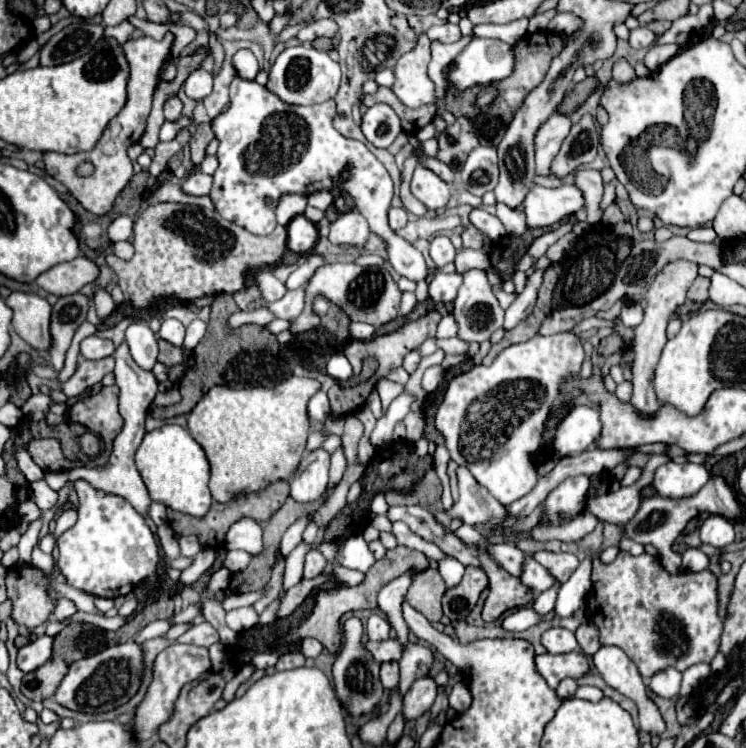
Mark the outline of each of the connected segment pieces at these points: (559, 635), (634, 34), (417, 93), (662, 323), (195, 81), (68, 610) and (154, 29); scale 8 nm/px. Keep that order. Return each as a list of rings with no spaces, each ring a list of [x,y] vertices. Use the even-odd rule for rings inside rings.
[[[551,628],[551,630],[547,630],[543,634],[541,642],[547,648],[547,652],[551,652],[551,654],[565,654],[565,652],[573,652],[573,650],[579,648],[575,634],[565,630],[565,628]]]
[[[641,26],[641,28],[637,28],[637,30],[631,30],[629,44],[631,44],[633,48],[651,48],[651,46],[655,44],[655,38],[657,38],[657,36],[655,36],[649,28]]]
[[[421,36],[417,46],[403,54],[395,66],[395,84],[393,92],[397,98],[409,106],[419,108],[423,104],[435,104],[435,82],[427,74],[427,66],[431,62],[431,40],[427,36]]]
[[[677,260],[677,262],[669,262],[665,264],[653,284],[649,286],[647,290],[647,306],[645,306],[645,318],[643,322],[635,328],[635,336],[633,336],[633,350],[635,350],[635,362],[633,362],[633,378],[631,378],[631,384],[633,384],[633,396],[629,400],[629,404],[637,410],[637,414],[641,414],[643,418],[653,418],[653,414],[657,414],[659,410],[659,404],[657,404],[657,398],[655,398],[655,392],[653,392],[653,370],[659,362],[659,356],[661,356],[661,350],[667,342],[667,336],[665,336],[665,328],[667,328],[667,322],[671,318],[671,314],[681,306],[685,304],[685,294],[689,290],[689,286],[693,284],[693,280],[697,278],[697,264],[695,262],[685,262],[685,260]]]
[[[195,70],[189,74],[189,78],[185,80],[185,94],[193,100],[203,100],[205,96],[209,96],[213,90],[213,76],[205,70]]]
[[[53,592],[51,596],[57,600],[57,606],[55,606],[55,610],[53,610],[53,616],[55,616],[57,620],[65,620],[65,618],[69,618],[71,614],[77,612],[77,608],[73,606],[73,602],[69,602],[67,598],[63,598],[61,594]]]
[[[131,16],[129,22],[131,22],[135,28],[145,30],[145,34],[151,36],[151,38],[163,38],[163,36],[169,32],[169,24],[155,24],[155,22],[149,22],[149,20],[141,20],[141,18],[137,18],[137,16]]]

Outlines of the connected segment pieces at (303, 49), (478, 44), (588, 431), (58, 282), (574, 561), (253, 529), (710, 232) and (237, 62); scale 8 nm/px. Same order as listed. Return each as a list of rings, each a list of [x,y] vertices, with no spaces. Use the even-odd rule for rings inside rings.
[[[305,42],[293,48],[285,48],[277,56],[269,72],[267,88],[287,104],[319,104],[331,100],[337,94],[339,82],[341,82],[339,64],[333,62],[327,52],[315,50],[309,42]]]
[[[473,38],[471,44],[451,62],[449,80],[465,90],[469,86],[491,84],[513,72],[513,50],[501,40]]]
[[[581,404],[575,406],[559,424],[553,448],[555,456],[573,456],[585,452],[589,446],[597,442],[601,436],[601,420],[599,410],[593,404]]]
[[[77,256],[71,262],[63,262],[41,274],[35,282],[49,294],[65,296],[79,292],[85,284],[99,278],[99,266],[87,256]]]
[[[535,552],[533,558],[549,570],[549,574],[557,580],[557,584],[565,584],[580,561],[575,555],[555,554],[555,552]]]
[[[251,518],[239,520],[227,532],[225,546],[227,546],[227,550],[233,550],[233,548],[245,550],[251,556],[261,554],[261,550],[263,550],[263,528],[261,528],[261,524],[251,520]]]
[[[701,226],[701,228],[689,230],[687,238],[695,240],[695,242],[713,242],[717,238],[717,234],[715,234],[715,230],[711,226]]]
[[[239,50],[233,58],[233,66],[235,66],[237,74],[247,78],[247,80],[253,80],[259,72],[259,64],[257,64],[255,56],[249,50]]]

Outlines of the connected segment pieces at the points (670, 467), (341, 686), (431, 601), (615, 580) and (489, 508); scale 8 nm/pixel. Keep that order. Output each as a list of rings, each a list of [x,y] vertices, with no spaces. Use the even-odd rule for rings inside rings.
[[[667,462],[657,468],[653,488],[657,490],[659,496],[665,498],[683,498],[683,496],[693,496],[703,488],[709,480],[709,470],[703,464],[677,464],[677,462]]]
[[[349,618],[343,626],[343,636],[347,636],[347,642],[341,646],[337,662],[333,664],[333,678],[335,678],[335,694],[341,700],[341,704],[351,712],[353,716],[369,714],[373,706],[377,706],[383,698],[383,686],[379,680],[379,664],[373,660],[373,656],[359,644],[359,636],[363,632],[363,626],[359,618]]]
[[[427,568],[421,574],[413,574],[413,582],[407,592],[407,602],[415,610],[423,610],[421,614],[425,614],[429,618],[429,622],[435,622],[435,620],[441,620],[443,612],[439,612],[439,610],[433,612],[433,608],[439,608],[445,590],[447,588],[445,588],[445,582],[443,582],[439,570]]]
[[[619,552],[619,556],[611,564],[603,564],[601,560],[593,560],[591,570],[593,582],[593,612],[589,612],[589,620],[599,630],[599,642],[603,646],[621,648],[637,666],[643,678],[651,678],[657,670],[665,670],[665,666],[673,666],[677,670],[687,670],[699,662],[711,662],[719,650],[719,636],[723,630],[723,620],[717,616],[717,578],[709,572],[677,572],[669,574],[657,556],[643,552],[641,556],[629,556]]]
[[[459,466],[459,500],[453,504],[453,508],[435,512],[437,522],[441,522],[445,528],[451,526],[455,518],[459,518],[463,524],[469,526],[481,526],[481,524],[501,524],[509,518],[507,508],[497,502],[473,476],[467,468]]]

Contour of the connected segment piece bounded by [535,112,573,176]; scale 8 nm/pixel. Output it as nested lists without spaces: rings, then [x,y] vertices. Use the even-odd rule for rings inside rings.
[[[555,112],[537,132],[535,136],[535,162],[537,162],[537,174],[547,176],[549,164],[557,156],[561,142],[567,138],[569,130],[573,126],[573,120],[561,112]]]

